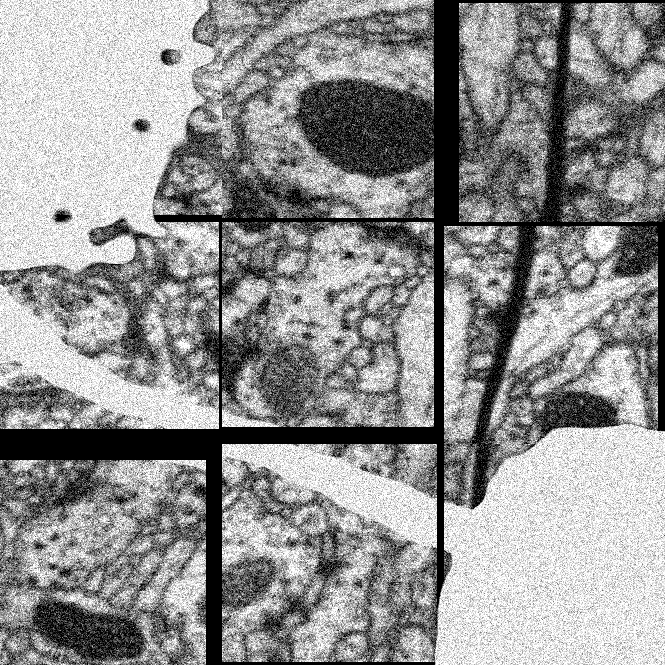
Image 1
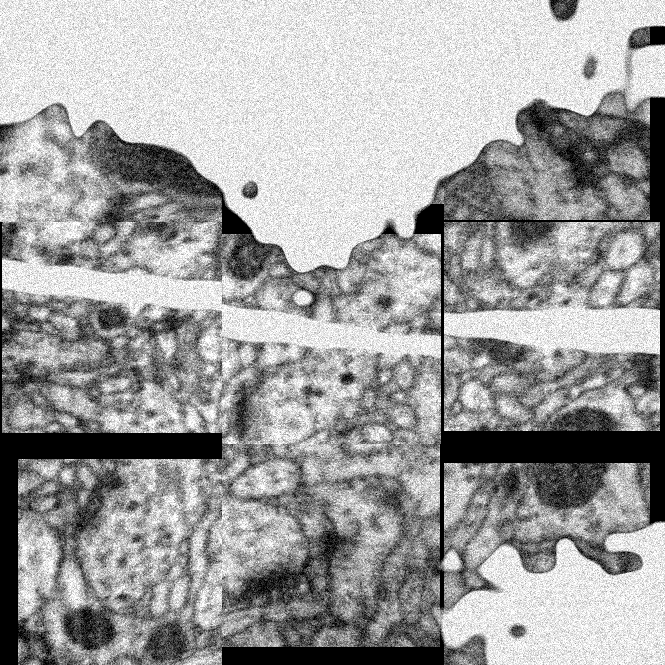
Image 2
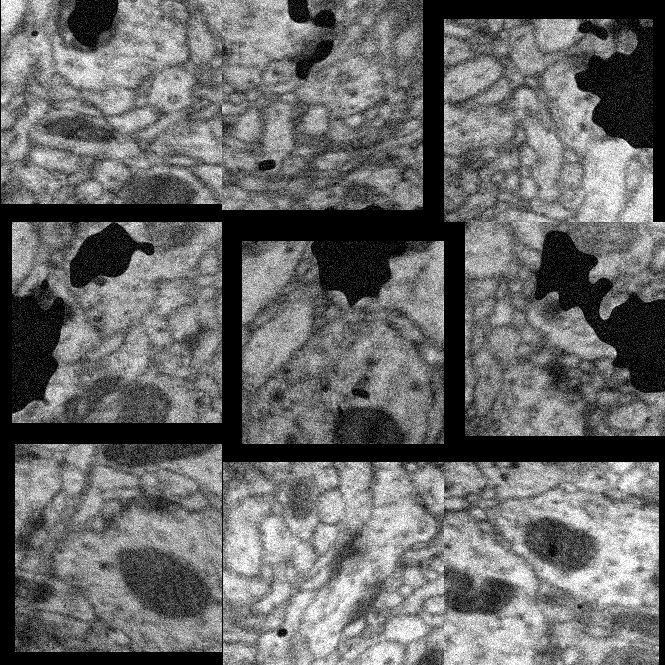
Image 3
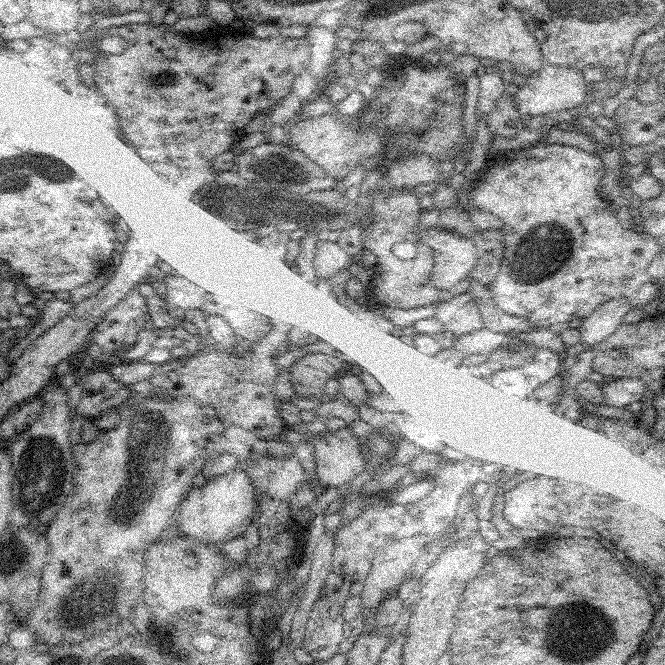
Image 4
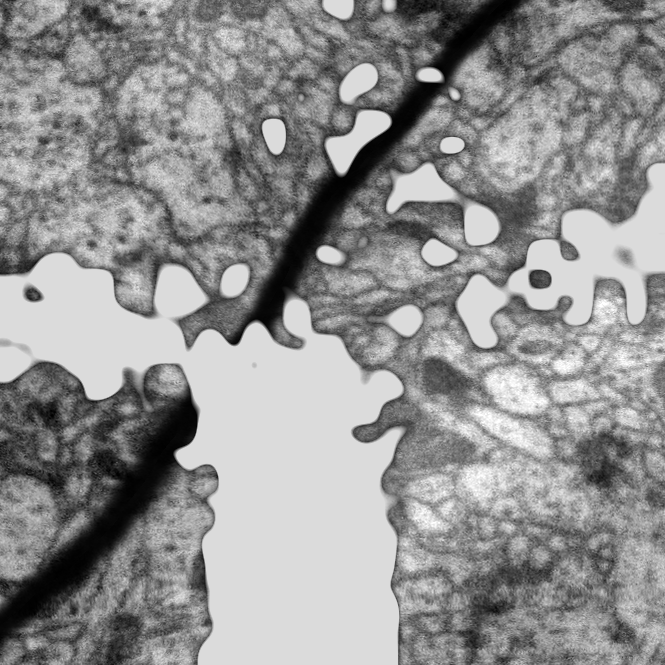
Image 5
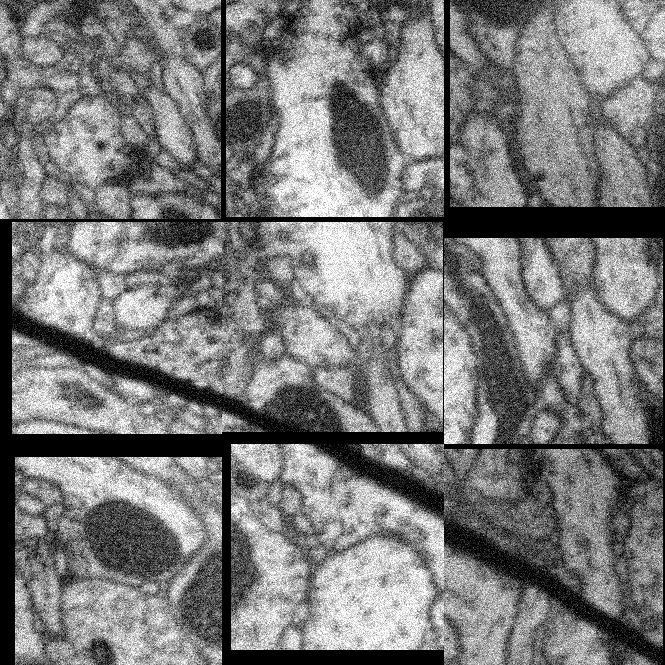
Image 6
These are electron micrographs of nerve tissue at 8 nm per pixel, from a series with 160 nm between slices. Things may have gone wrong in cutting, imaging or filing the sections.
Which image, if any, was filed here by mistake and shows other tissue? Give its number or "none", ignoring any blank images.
6

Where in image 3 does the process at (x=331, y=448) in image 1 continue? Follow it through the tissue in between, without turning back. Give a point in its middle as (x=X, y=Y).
(x=462, y=81)

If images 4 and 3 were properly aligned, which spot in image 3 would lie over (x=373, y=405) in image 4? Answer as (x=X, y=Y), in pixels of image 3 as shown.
(x=388, y=623)

